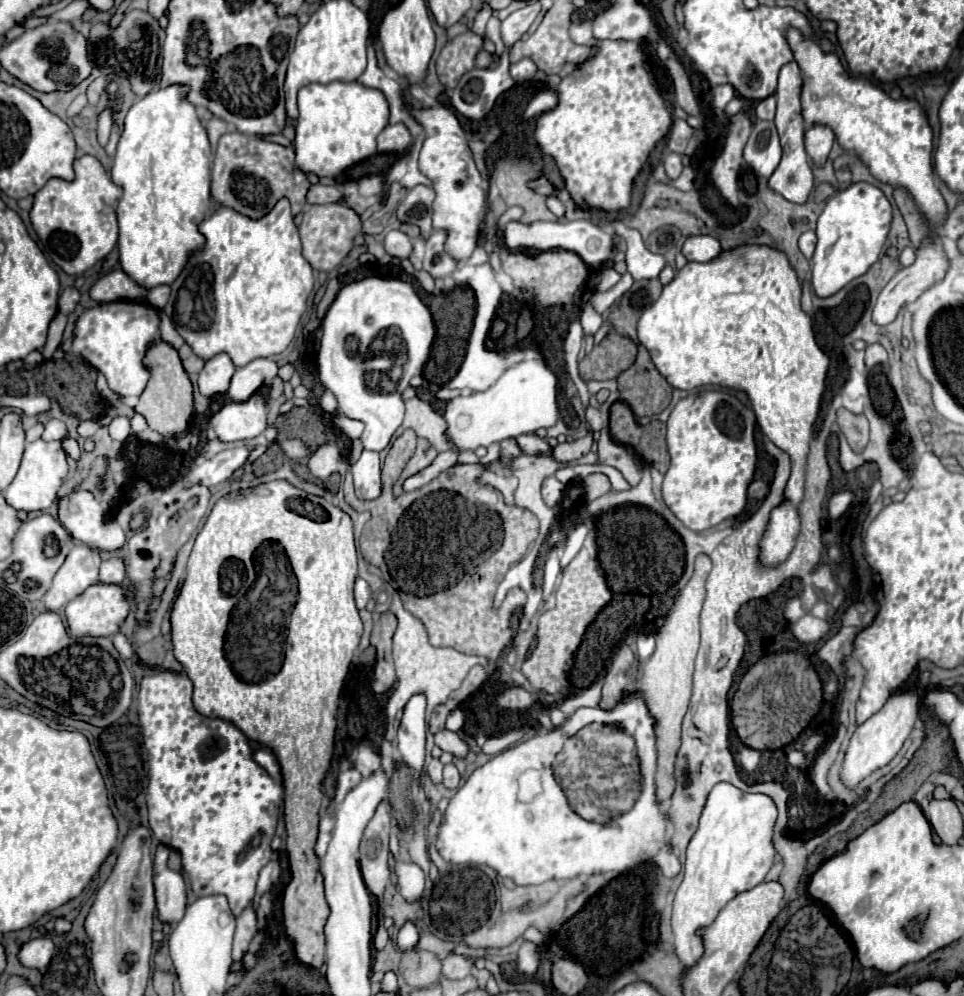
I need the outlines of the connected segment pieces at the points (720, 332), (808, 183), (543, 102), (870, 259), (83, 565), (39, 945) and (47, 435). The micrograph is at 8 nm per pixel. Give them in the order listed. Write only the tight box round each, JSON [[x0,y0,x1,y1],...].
[[637,246,829,566],[769,60,813,204],[523,90,557,120],[813,182,893,298],[43,544,101,610],[19,938,55,968],[43,420,67,440]]

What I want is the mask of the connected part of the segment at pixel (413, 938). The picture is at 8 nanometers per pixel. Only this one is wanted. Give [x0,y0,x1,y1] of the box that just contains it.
[395,920,419,952]

